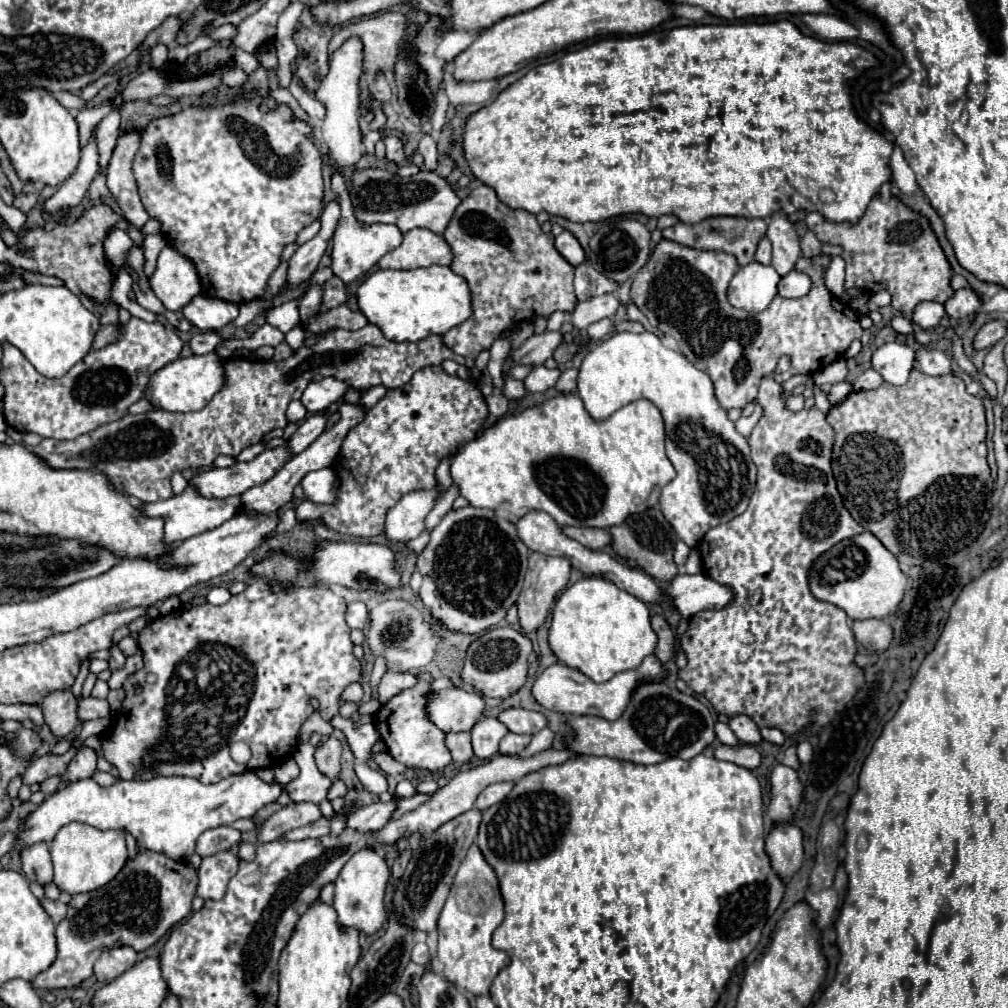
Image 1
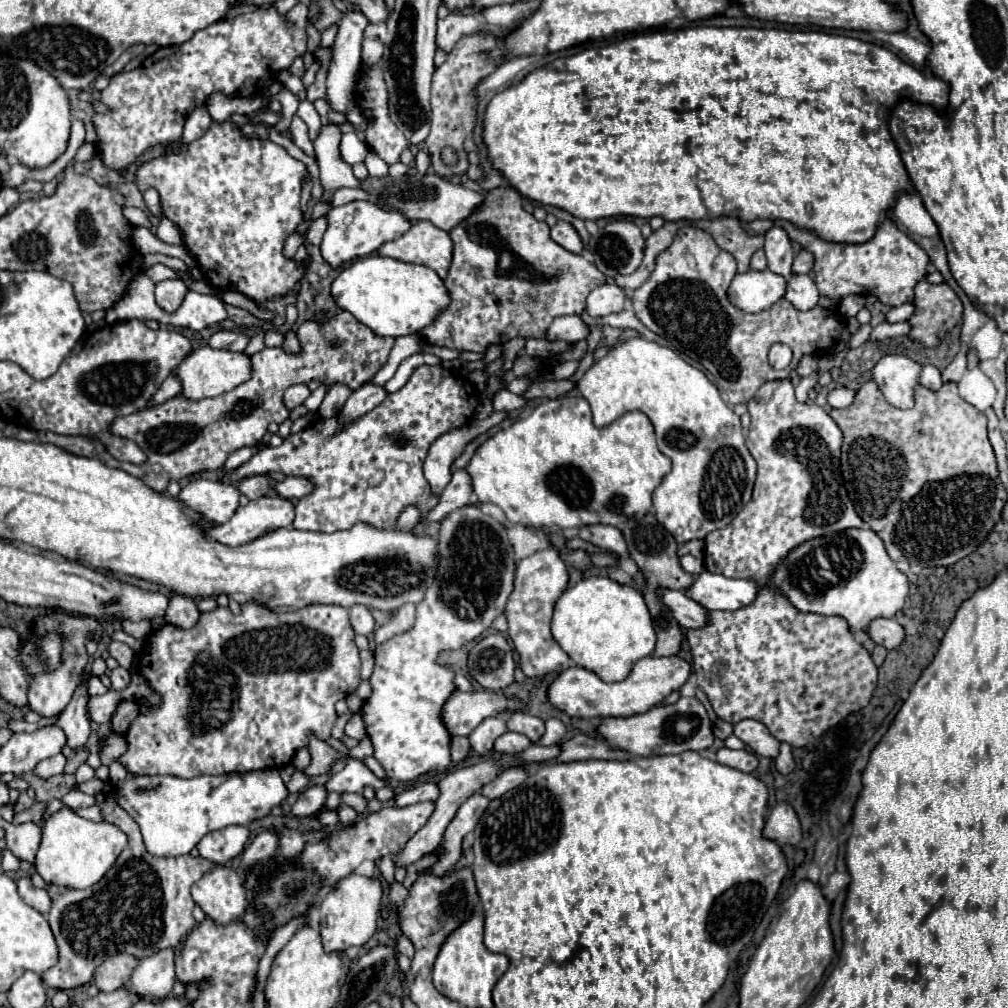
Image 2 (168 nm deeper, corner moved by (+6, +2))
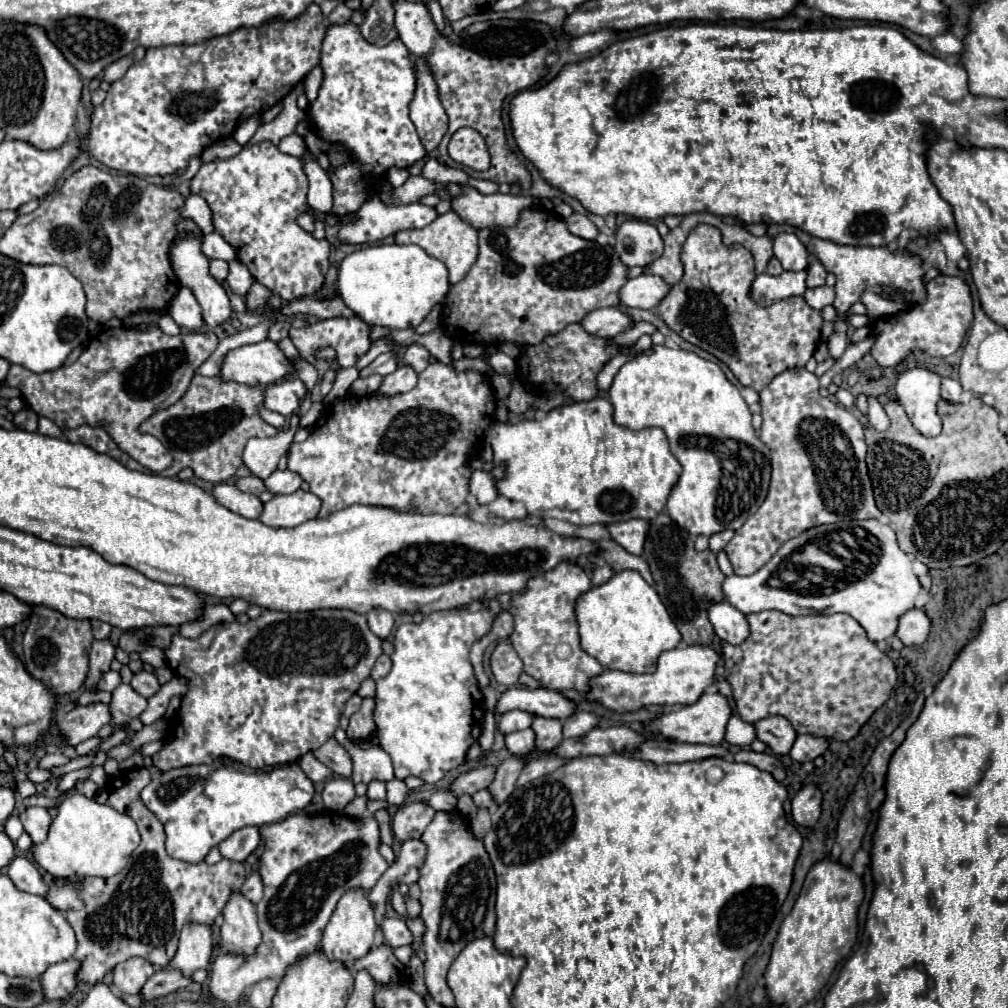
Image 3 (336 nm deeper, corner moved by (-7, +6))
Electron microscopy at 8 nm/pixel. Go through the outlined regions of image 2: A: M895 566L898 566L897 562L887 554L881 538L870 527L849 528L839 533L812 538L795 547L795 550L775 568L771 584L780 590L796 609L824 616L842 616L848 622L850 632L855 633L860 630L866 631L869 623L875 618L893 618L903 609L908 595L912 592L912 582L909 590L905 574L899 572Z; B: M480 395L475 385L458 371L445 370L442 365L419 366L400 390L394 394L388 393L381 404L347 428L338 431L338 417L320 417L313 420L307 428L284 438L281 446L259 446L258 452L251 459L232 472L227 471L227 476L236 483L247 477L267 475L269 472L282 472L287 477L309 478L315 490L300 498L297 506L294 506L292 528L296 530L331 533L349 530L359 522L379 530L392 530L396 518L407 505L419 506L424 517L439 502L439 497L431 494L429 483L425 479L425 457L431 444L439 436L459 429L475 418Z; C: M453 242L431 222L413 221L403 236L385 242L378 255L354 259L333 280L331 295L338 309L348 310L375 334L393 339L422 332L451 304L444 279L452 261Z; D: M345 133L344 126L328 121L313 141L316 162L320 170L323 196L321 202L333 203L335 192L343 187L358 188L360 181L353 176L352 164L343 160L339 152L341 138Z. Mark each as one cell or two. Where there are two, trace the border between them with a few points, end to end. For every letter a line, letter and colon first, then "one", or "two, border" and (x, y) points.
A: one
B: one
C: two, border (378, 255), (426, 265), (443, 279)
D: one

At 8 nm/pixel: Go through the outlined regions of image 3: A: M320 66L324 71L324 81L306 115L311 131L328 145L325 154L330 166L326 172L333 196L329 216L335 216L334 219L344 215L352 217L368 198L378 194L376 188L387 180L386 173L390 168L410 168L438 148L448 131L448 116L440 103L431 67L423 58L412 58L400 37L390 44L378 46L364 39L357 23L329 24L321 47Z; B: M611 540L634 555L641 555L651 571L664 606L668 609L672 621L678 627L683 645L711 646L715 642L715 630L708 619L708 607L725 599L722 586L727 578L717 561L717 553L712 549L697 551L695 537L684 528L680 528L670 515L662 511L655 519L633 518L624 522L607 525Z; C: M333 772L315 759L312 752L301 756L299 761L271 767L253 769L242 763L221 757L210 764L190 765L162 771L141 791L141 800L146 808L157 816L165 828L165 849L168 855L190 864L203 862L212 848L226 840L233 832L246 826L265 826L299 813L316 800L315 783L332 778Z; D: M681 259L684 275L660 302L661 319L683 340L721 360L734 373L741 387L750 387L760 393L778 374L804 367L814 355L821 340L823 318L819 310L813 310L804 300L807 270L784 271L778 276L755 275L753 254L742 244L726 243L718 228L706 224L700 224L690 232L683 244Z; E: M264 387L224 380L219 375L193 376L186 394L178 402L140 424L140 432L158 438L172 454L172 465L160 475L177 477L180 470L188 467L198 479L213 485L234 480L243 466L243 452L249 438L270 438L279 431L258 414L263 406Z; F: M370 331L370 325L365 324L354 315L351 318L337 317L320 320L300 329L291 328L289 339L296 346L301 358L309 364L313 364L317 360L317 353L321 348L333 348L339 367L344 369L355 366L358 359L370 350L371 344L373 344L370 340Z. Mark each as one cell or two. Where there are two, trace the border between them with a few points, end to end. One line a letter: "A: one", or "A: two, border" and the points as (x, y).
A: two, border (414, 58), (412, 66), (415, 69), (416, 83), (408, 106), (408, 115), (427, 155)
B: two, border (650, 521), (645, 538), (641, 555)
C: two, border (298, 762), (299, 767), (314, 783)
D: two, border (755, 275), (749, 294), (758, 303), (768, 305), (784, 297), (796, 295), (802, 297)
E: one
F: one

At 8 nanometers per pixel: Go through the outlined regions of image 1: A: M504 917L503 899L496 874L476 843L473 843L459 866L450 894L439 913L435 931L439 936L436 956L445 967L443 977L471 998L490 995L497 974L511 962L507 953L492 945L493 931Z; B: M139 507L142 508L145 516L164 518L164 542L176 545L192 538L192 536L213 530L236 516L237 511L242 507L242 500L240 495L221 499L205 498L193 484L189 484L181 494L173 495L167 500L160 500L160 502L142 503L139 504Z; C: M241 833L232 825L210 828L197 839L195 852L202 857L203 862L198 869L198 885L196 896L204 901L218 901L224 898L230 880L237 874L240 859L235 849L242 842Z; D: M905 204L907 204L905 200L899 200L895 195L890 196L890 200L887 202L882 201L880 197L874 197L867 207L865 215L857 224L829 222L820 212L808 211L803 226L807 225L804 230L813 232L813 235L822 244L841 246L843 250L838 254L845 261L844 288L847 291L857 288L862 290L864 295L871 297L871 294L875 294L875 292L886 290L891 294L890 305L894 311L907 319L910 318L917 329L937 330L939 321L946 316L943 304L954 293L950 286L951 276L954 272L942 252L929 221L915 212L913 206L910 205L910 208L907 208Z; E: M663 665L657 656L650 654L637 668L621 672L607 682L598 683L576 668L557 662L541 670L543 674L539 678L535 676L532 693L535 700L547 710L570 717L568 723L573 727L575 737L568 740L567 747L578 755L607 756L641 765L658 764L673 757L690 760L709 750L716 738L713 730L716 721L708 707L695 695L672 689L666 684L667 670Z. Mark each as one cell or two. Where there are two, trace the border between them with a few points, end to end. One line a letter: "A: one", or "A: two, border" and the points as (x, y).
A: one
B: one
C: two, border (234, 850), (219, 851), (216, 854), (202, 858)
D: two, border (942, 304), (934, 300), (921, 301), (912, 310), (910, 317)
E: two, border (664, 682), (643, 683), (632, 694), (624, 711), (614, 720), (590, 714), (570, 717)

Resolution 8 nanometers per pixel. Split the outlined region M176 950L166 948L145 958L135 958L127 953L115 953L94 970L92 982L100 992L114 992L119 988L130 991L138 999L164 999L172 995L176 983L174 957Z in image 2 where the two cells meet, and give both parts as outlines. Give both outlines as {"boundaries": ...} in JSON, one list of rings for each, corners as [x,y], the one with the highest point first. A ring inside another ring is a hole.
{"boundaries":[[[[166,948],[138,959],[137,966],[122,989],[130,991],[138,999],[164,999],[172,995],[172,988],[176,983],[175,954],[175,949]]],[[[115,953],[94,970],[92,982],[100,992],[114,992],[122,988],[137,966],[138,958],[127,953]]]]}

